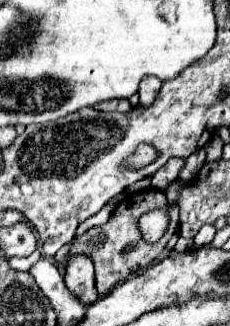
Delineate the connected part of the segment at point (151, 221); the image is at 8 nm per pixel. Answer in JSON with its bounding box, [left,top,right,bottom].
[138,208,168,242]

